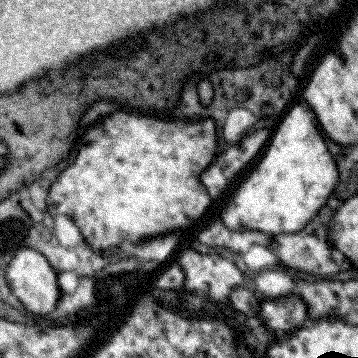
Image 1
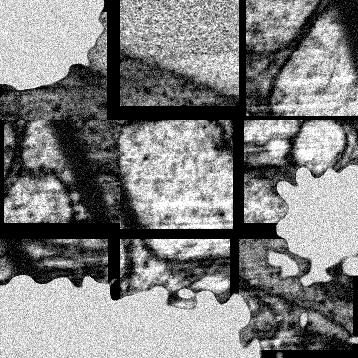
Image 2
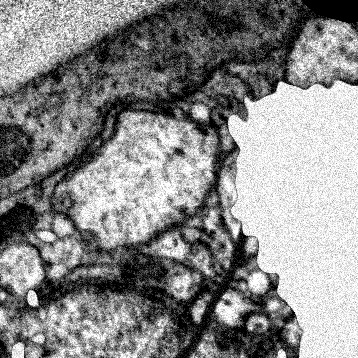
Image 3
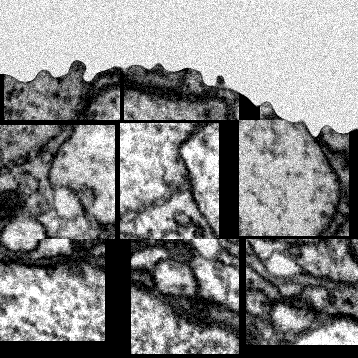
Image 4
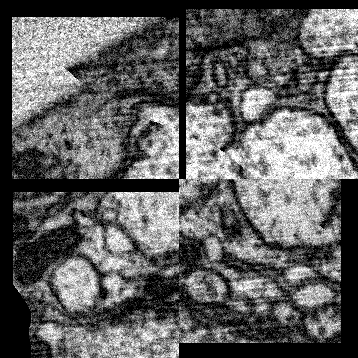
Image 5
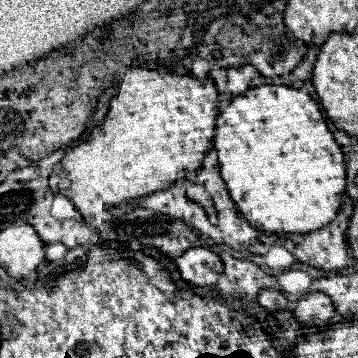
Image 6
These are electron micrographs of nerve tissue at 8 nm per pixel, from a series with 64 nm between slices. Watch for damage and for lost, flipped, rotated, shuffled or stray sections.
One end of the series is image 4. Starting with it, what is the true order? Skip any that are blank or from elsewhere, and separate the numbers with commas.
4, 1, 5, 2, 6, 3

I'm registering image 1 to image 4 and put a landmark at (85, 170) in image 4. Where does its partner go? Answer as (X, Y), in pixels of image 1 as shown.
(84, 194)

